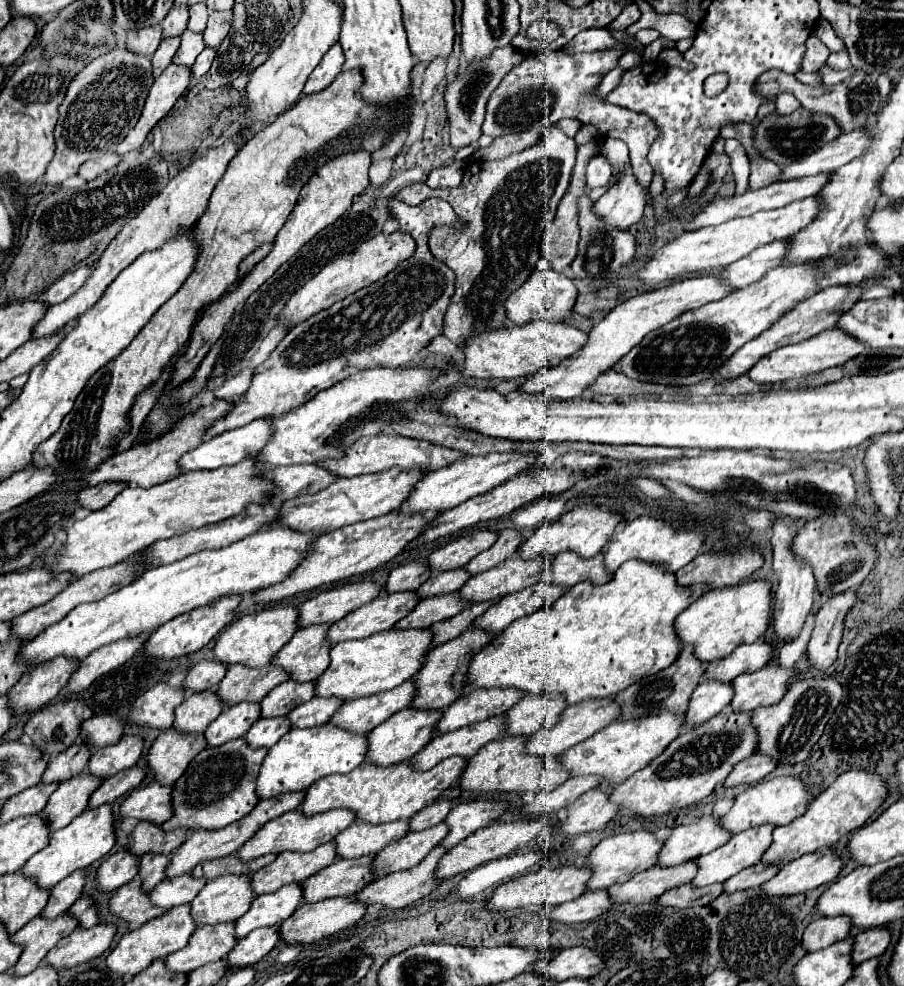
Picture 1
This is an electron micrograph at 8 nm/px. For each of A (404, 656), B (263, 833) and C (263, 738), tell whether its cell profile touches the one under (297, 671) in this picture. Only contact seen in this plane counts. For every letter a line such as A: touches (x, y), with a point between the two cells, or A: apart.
A: touches (327, 665)
B: apart
C: apart

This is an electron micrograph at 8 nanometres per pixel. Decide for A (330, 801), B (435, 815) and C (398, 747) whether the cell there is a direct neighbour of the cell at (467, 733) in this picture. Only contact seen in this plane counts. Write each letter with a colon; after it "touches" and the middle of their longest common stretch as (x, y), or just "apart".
A: touches (436, 764)
B: apart
C: touches (421, 749)

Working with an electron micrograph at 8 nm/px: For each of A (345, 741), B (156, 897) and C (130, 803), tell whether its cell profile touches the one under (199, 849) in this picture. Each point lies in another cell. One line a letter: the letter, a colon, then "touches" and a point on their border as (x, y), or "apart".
A: touches (281, 795)
B: touches (177, 876)
C: apart

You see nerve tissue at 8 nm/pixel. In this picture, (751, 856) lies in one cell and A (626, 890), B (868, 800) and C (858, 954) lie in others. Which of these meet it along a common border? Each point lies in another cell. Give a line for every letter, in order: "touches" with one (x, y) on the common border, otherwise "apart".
A: touches (696, 871)
B: touches (769, 845)
C: apart

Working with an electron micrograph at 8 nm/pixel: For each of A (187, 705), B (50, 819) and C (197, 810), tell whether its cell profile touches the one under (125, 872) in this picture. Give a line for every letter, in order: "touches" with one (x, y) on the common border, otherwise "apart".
A: apart
B: apart
C: apart

